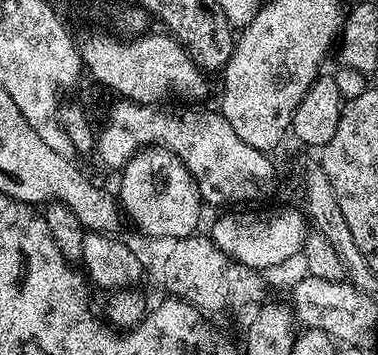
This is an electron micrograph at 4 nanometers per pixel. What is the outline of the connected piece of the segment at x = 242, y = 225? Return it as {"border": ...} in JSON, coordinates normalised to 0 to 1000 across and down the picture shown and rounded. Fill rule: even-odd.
{"border":[[[754,586],[720,608],[712,597],[627,597],[638,592],[595,592],[563,631],[558,673],[582,710],[595,710],[646,755],[701,761],[730,744],[754,744],[775,718],[799,707],[812,662],[812,620],[794,594]]]}

